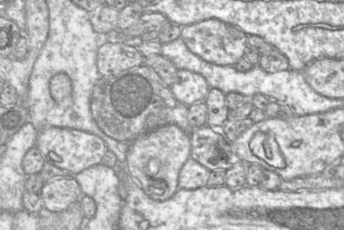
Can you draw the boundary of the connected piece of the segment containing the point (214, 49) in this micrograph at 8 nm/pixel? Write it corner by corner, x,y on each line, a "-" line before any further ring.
211,18
182,27
180,37
191,52
218,65
234,65
244,56
247,33

